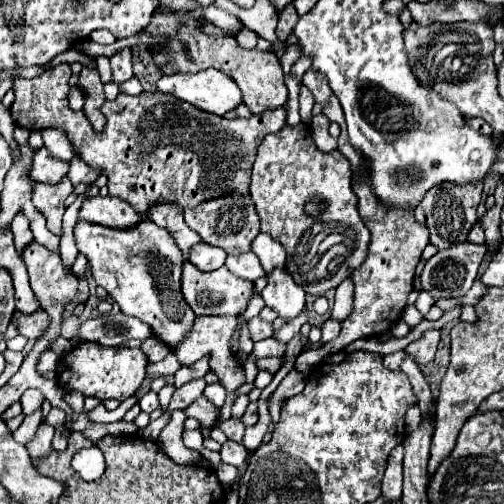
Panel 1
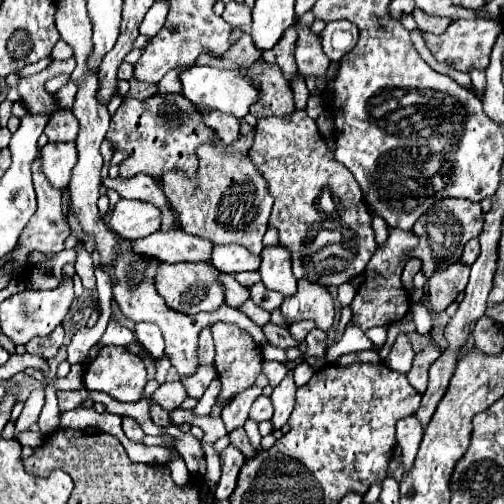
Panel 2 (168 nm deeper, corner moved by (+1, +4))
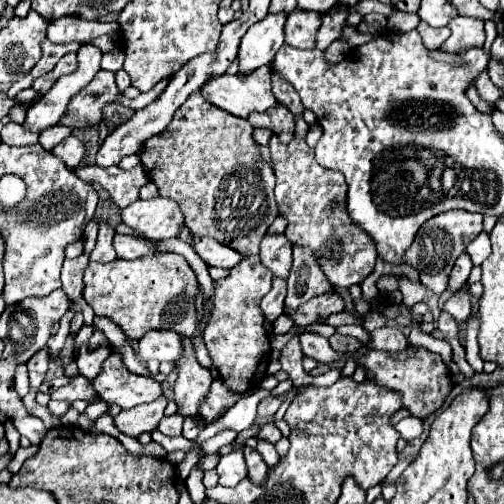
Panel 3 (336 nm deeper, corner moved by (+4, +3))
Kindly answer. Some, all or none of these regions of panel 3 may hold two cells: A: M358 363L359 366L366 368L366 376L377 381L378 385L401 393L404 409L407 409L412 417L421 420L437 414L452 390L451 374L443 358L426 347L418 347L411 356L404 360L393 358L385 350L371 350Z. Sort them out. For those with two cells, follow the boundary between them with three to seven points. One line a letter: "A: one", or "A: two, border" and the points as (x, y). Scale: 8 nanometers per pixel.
A: one

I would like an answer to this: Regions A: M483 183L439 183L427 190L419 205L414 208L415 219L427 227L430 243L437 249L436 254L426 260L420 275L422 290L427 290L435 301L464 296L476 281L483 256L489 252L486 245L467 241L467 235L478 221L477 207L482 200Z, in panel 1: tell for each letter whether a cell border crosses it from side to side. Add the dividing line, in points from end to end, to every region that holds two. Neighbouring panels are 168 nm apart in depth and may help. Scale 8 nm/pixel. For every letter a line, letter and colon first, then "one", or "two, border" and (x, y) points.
A: two, border (466, 241), (453, 243), (443, 250), (437, 250)

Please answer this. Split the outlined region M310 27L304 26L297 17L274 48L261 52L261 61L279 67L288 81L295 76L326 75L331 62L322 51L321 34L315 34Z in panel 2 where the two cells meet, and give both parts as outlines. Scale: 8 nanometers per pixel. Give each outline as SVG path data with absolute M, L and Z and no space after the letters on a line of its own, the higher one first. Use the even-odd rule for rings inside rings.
M300 17L294 22L297 32L295 44L295 63L301 77L326 75L331 64L328 56L322 51L321 34L312 32L311 26L304 26Z
M292 25L286 29L282 39L274 45L274 48L261 52L261 61L279 67L288 81L292 81L295 76L299 76L298 67L295 63L296 37L297 32L295 26Z

